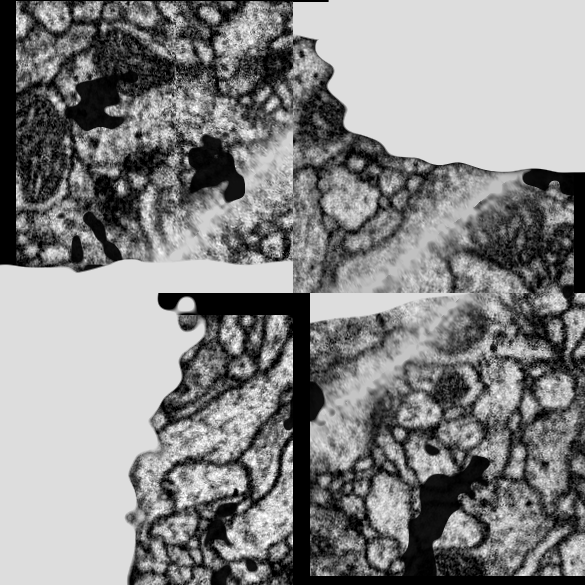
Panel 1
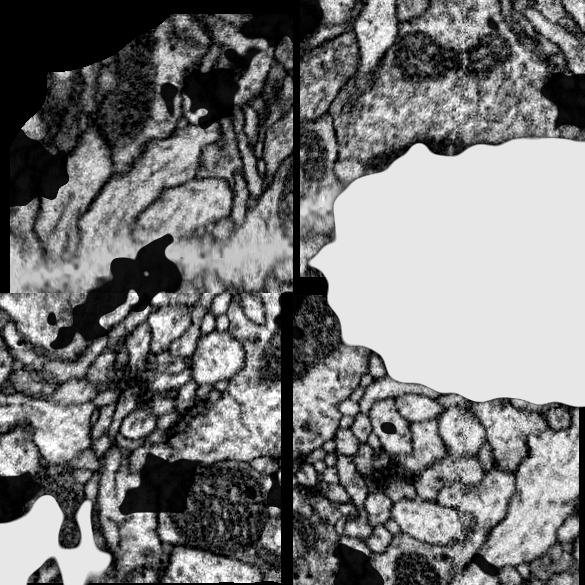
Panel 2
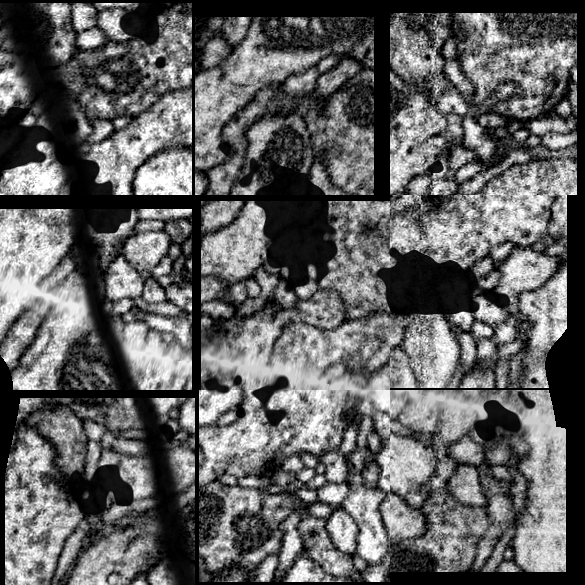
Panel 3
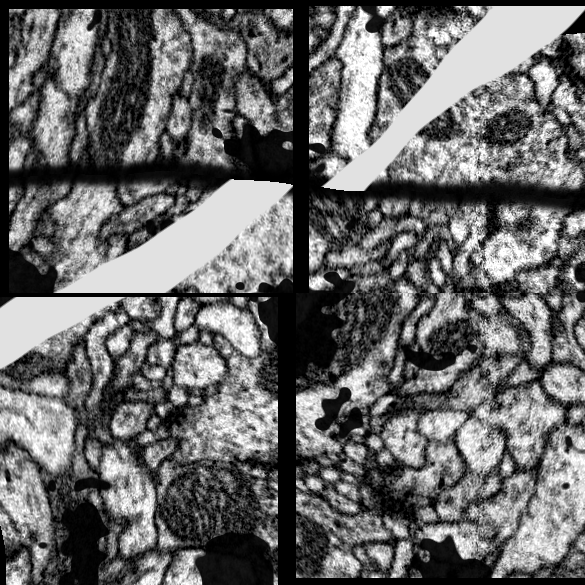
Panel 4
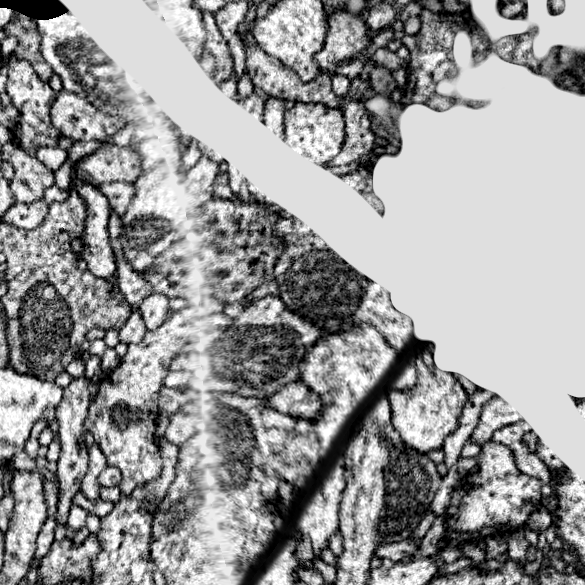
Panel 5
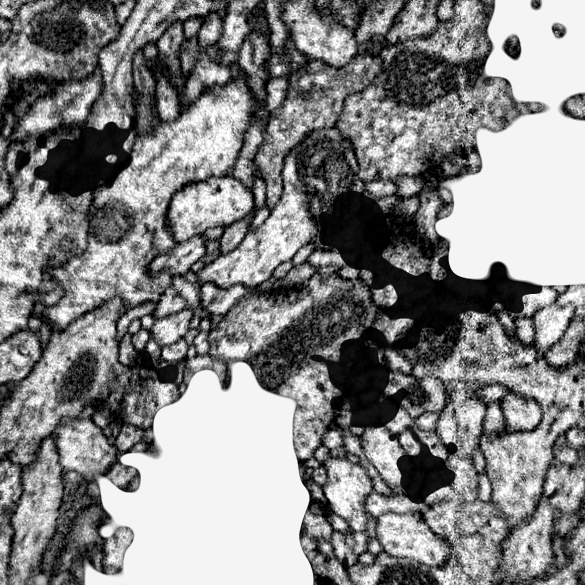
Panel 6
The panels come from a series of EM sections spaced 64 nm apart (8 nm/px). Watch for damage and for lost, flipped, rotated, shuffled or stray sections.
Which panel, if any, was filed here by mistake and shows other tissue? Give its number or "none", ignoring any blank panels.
5

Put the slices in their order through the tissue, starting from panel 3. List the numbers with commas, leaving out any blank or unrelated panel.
3, 1, 6, 2, 4

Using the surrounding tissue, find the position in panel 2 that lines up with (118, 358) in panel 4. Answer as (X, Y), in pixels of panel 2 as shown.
(138, 360)

